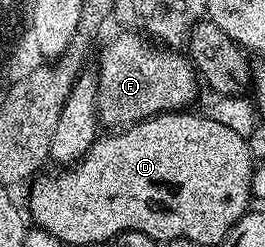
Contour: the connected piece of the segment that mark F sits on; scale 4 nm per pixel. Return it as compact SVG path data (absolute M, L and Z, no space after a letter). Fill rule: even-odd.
M121 31L117 38L101 53L101 62L95 68L97 78L97 115L105 127L124 127L140 121L143 117L154 117L156 113L185 111L197 97L199 74L188 56L179 54L169 47L160 47L148 36L137 31Z

